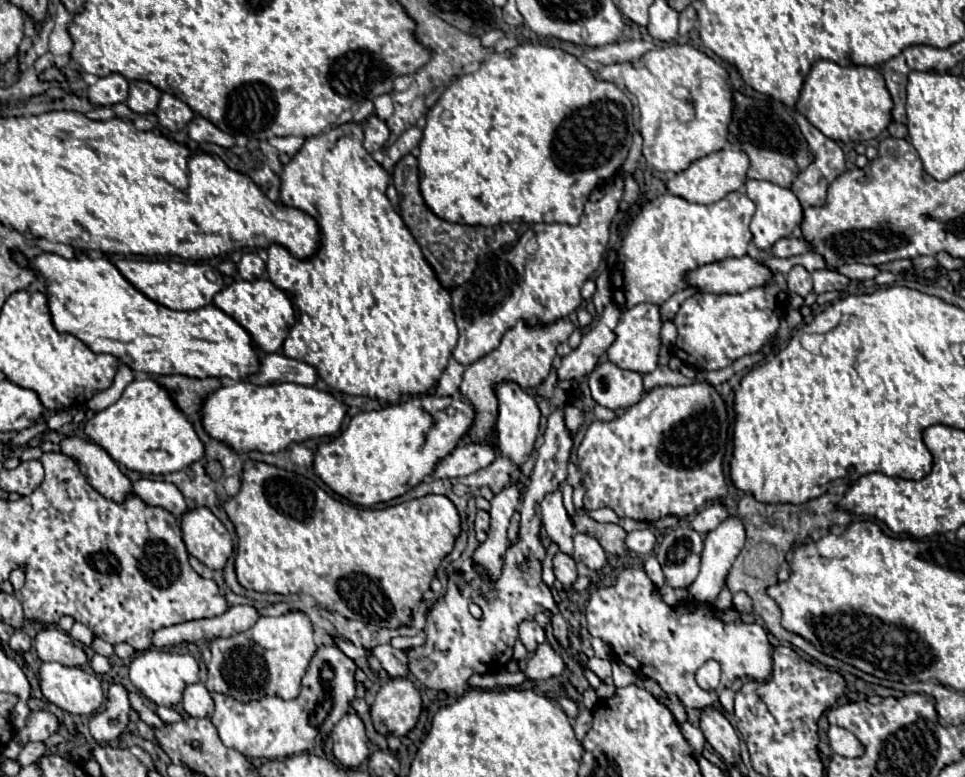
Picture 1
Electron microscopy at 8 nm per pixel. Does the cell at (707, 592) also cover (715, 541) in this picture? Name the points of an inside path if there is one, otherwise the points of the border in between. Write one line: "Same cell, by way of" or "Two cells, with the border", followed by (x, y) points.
Same cell, by way of (710, 576), (722, 556)

